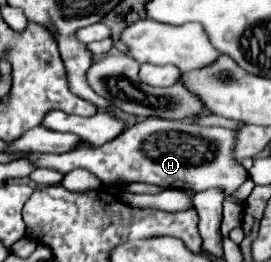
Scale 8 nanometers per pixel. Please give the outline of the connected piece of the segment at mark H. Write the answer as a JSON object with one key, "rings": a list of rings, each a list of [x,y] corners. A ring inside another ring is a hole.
{"rings":[[[145,118],[135,126],[121,132],[121,136],[97,148],[77,148],[65,154],[27,154],[35,168],[51,168],[61,174],[69,174],[77,168],[95,174],[101,184],[117,182],[147,182],[161,188],[191,188],[195,192],[219,186],[227,196],[245,180],[245,168],[233,160],[235,136],[227,128],[203,128],[187,120],[163,120]]]}

